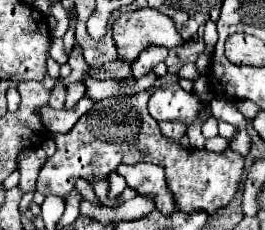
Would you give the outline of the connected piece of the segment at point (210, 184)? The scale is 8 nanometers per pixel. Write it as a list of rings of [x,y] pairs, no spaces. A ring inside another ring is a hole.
[[[147,89],[131,97],[111,97],[97,101],[93,109],[83,115],[69,133],[53,133],[57,151],[41,167],[37,191],[43,195],[51,193],[67,199],[77,179],[85,179],[89,183],[107,179],[107,175],[115,171],[119,163],[157,163],[167,167],[167,187],[175,193],[179,211],[191,213],[205,209],[209,213],[215,213],[219,207],[227,205],[243,181],[243,157],[233,149],[225,149],[221,153],[207,149],[187,151],[181,145],[167,141],[161,135],[157,121],[147,111],[151,93],[153,89]]]

